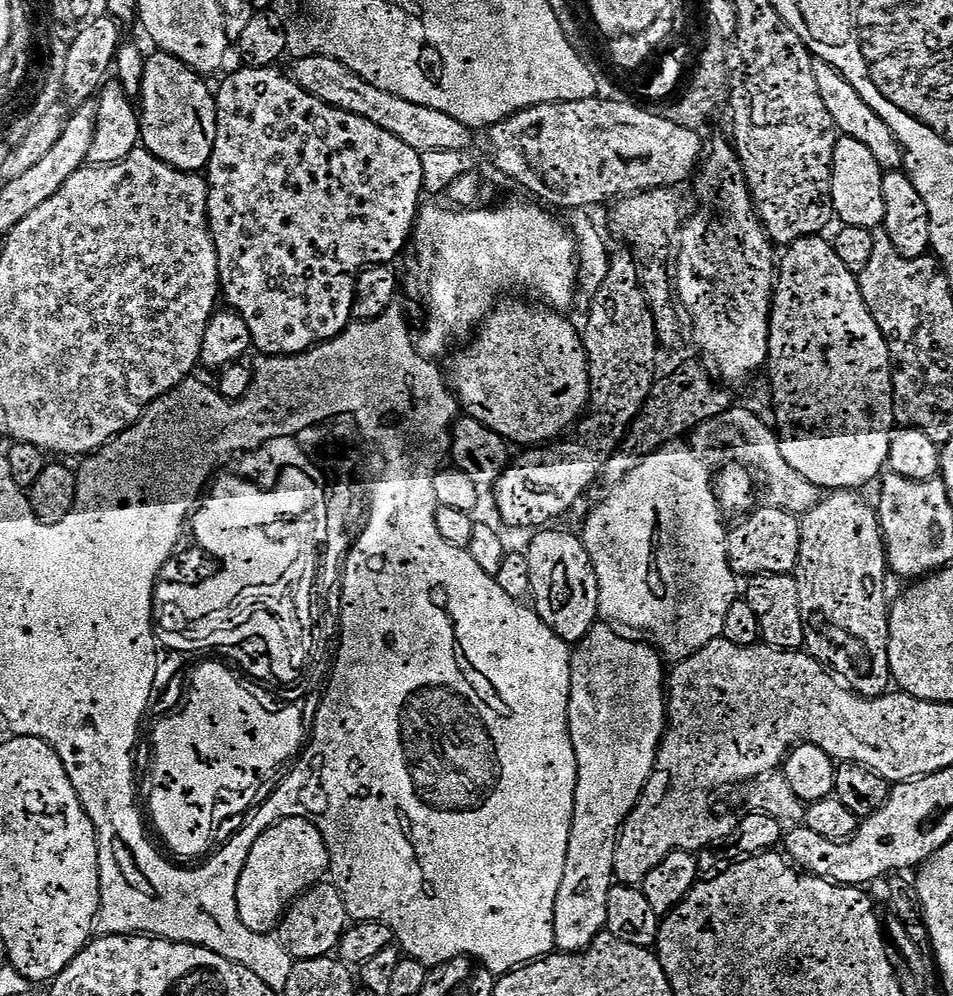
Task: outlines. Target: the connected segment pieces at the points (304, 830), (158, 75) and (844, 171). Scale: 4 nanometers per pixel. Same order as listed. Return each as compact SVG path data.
M297 816L277 820L248 851L236 883L236 905L242 922L255 932L271 933L289 904L313 884L321 883L329 868L328 847L320 831L309 820Z
M157 51L144 61L138 115L140 144L147 152L180 172L200 174L207 169L216 137L216 102L201 77L178 58Z
M849 136L837 139L832 159L832 210L835 219L841 220L841 225L870 229L883 225L886 214L886 202L882 198L884 174L874 154L870 154L862 142L854 142Z

